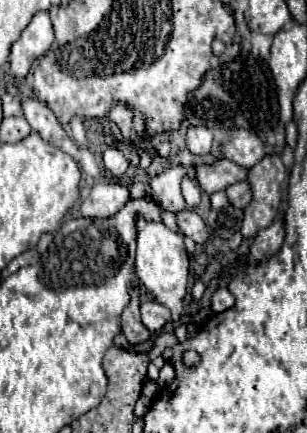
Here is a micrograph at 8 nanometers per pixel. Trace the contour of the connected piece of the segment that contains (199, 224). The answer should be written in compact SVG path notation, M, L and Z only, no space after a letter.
M184 209L184 211L176 213L176 217L178 217L178 225L182 227L186 237L194 239L196 243L206 243L208 241L210 231L206 231L206 223L198 213Z

